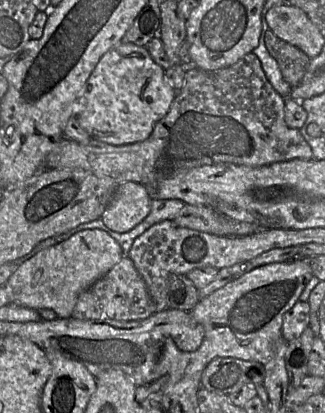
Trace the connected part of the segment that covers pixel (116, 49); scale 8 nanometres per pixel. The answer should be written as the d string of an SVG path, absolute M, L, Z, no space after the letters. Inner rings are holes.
M120 42L100 58L89 76L76 119L91 139L117 146L137 143L149 137L156 123L167 114L175 96L175 89L165 78L165 70L153 60L146 46Z

